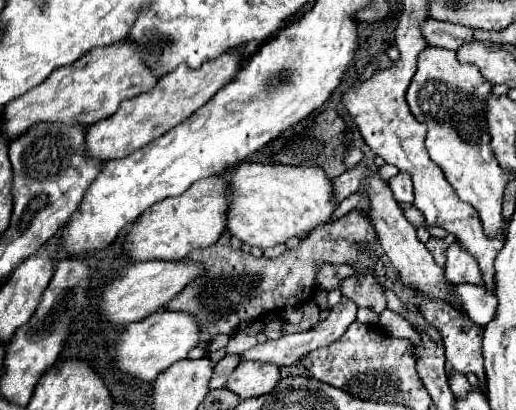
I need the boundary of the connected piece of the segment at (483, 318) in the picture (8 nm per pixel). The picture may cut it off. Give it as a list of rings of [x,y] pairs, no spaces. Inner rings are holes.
[[[458,284],[456,292],[458,292],[458,302],[462,304],[462,308],[466,308],[466,316],[474,324],[486,326],[496,316],[498,300],[486,288],[474,284]]]

